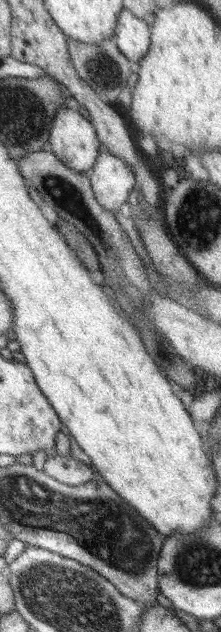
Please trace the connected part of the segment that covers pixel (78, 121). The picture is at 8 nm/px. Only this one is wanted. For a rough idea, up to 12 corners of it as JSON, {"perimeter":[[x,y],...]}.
{"perimeter":[[69,107],[55,114],[47,145],[83,173],[102,148],[93,124]]}

